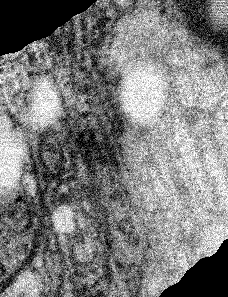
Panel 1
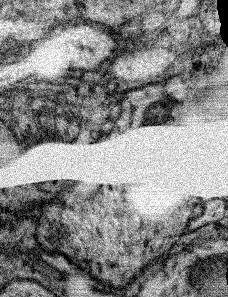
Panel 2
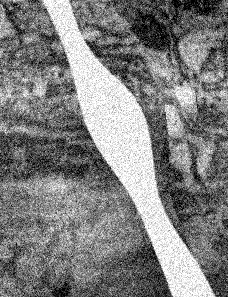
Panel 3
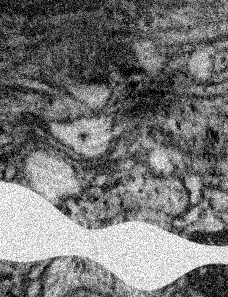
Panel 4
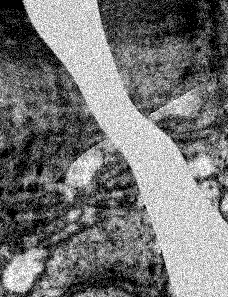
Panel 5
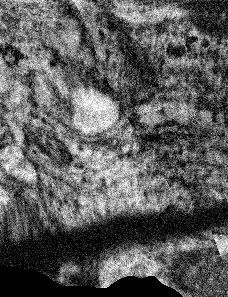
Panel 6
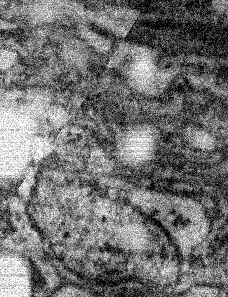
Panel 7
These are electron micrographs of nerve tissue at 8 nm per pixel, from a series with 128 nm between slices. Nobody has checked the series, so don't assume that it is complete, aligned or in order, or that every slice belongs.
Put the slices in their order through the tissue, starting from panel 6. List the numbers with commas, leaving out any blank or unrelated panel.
6, 2, 7, 4, 5, 3, 1

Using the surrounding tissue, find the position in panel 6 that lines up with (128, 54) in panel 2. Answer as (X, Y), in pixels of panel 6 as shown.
(92, 101)

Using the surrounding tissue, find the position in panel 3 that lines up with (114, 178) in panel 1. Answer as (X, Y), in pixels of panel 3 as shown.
(60, 127)

